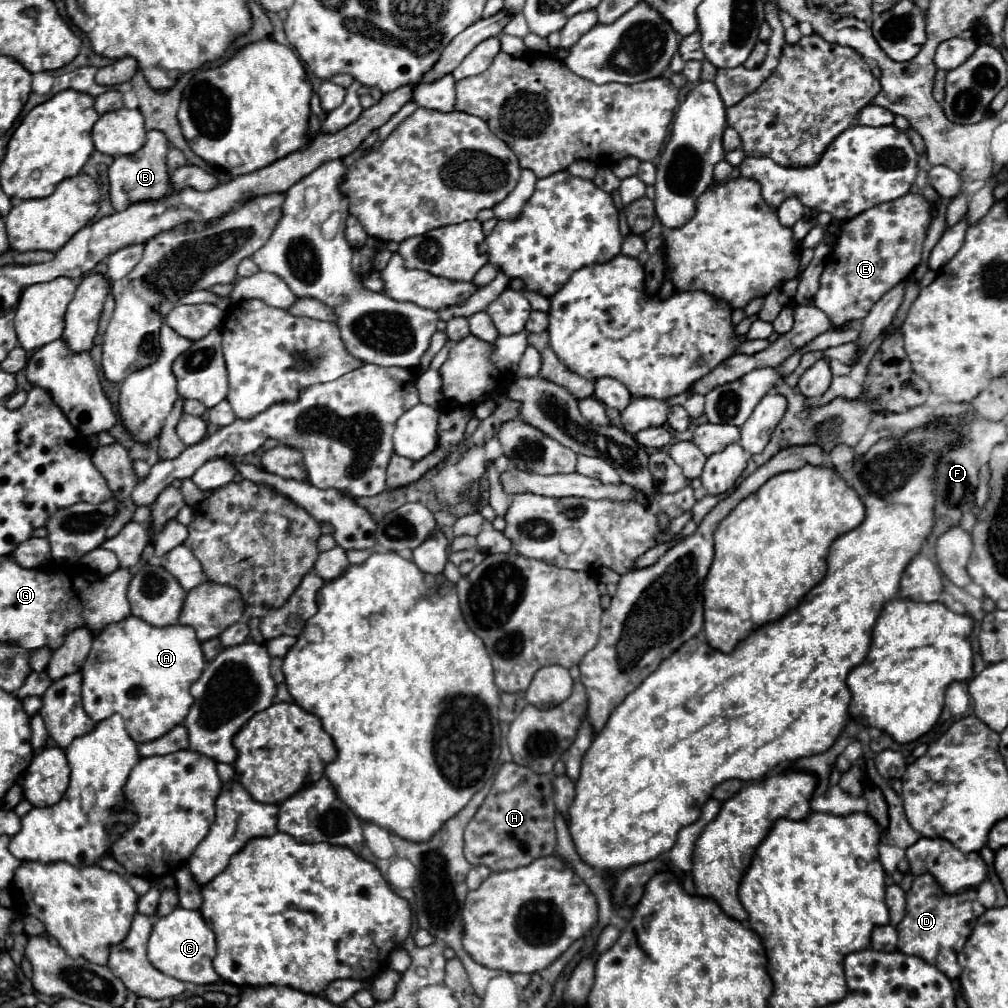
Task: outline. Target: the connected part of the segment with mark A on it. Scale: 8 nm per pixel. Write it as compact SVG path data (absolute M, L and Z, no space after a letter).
M128 615L118 623L110 623L94 637L82 673L84 711L102 721L112 713L120 713L128 735L136 743L148 743L180 725L194 703L190 685L202 675L204 653L196 633L188 625L154 627L136 615Z

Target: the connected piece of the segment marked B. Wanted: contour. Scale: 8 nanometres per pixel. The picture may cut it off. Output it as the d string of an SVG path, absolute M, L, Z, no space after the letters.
M148 131L148 139L142 149L134 155L120 155L108 169L110 177L110 199L116 211L124 211L132 203L140 201L158 201L168 193L168 169L166 169L166 155L168 155L168 139L162 131Z

